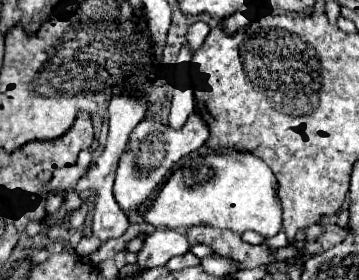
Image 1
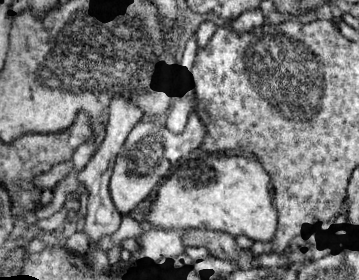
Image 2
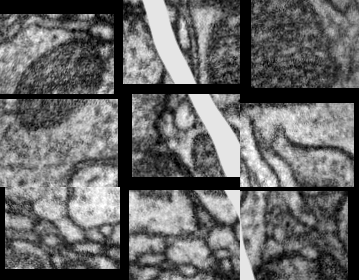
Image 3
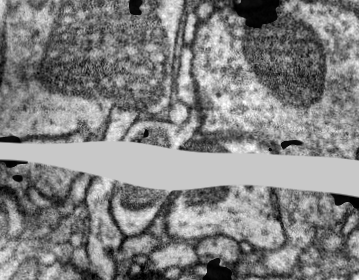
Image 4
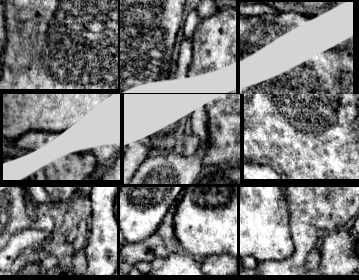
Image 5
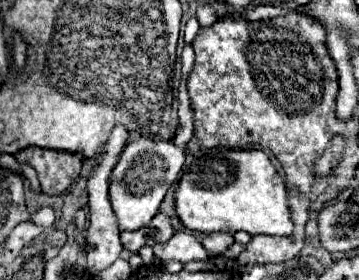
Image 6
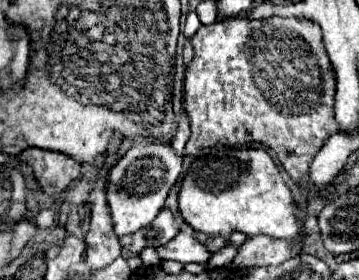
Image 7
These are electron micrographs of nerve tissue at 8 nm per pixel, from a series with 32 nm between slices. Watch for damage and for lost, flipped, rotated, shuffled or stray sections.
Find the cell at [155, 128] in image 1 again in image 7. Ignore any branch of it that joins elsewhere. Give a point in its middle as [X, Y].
[137, 189]

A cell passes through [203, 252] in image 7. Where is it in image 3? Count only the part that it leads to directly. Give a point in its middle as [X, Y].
[193, 251]

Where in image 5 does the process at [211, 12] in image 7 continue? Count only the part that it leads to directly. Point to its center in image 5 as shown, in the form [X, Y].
[206, 8]

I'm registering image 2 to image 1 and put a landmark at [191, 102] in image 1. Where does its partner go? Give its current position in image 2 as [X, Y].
[192, 103]

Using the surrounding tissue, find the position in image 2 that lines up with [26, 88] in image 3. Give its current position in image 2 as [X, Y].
[315, 77]

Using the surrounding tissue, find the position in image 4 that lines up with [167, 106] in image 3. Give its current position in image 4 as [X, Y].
[195, 100]

